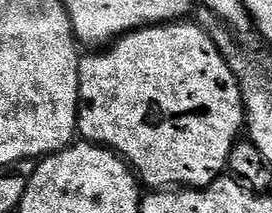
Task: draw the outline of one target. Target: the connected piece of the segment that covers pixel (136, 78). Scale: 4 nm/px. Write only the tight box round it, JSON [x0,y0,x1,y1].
[76,21,246,189]

